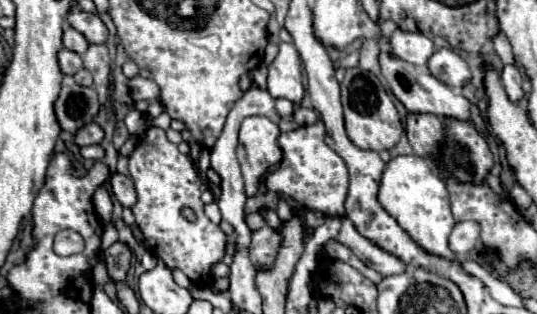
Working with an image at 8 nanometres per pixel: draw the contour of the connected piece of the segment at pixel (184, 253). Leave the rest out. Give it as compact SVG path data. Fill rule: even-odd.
M151 127L139 137L133 153L129 155L129 175L137 189L137 203L131 211L147 245L153 247L151 251L161 257L167 267L181 269L193 281L207 277L211 265L221 261L225 255L227 235L203 213L201 193L207 185L199 177L189 155L179 153L177 145L167 139L163 129ZM183 207L195 211L195 221L187 221L181 215Z

